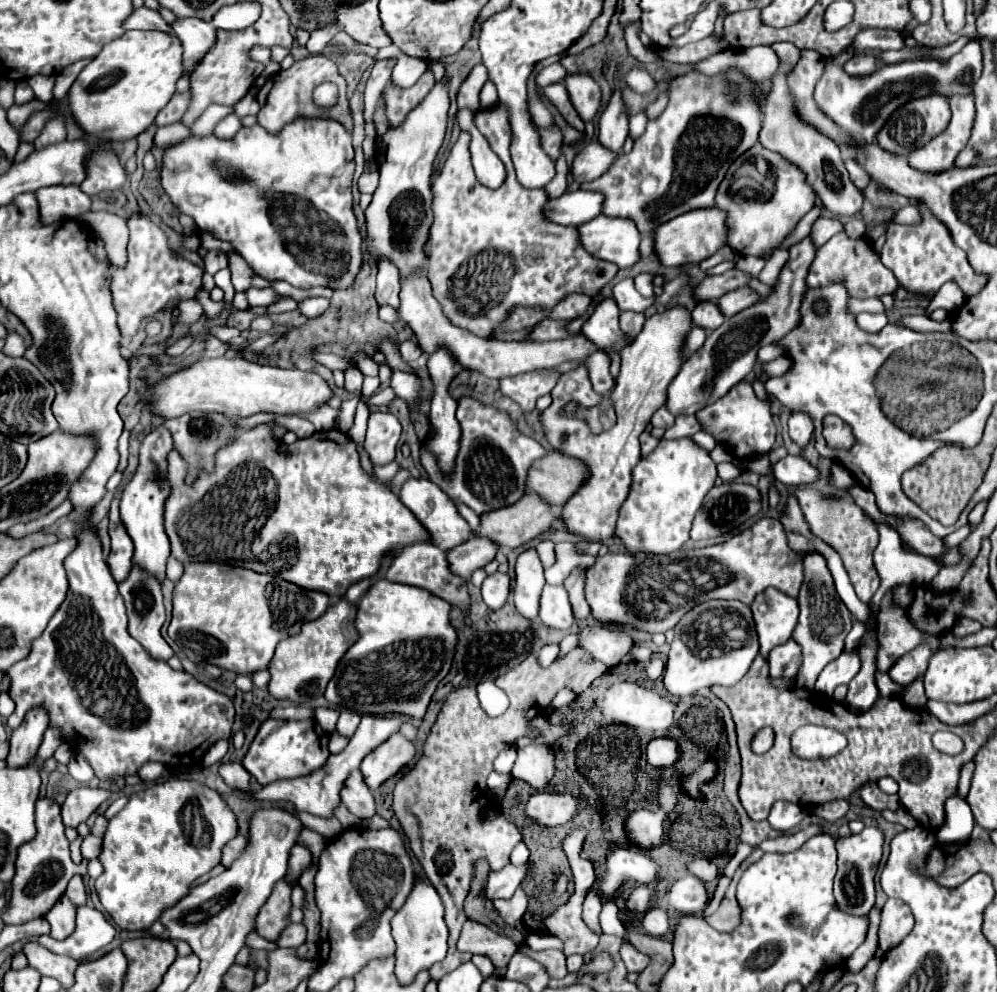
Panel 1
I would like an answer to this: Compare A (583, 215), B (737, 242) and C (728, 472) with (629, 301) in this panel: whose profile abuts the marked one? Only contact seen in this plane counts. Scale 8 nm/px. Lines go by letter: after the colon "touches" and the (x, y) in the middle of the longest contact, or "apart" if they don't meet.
A: apart
B: apart
C: apart

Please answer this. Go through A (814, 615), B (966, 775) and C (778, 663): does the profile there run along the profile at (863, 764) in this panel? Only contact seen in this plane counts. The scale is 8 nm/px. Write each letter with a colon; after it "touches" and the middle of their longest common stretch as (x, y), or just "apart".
A: touches (803, 687)
B: touches (959, 778)
C: touches (768, 667)

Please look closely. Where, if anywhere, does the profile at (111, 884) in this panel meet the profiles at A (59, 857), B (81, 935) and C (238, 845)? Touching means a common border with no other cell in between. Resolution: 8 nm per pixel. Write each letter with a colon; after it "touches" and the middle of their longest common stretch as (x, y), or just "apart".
A: apart
B: touches (109, 919)
C: touches (224, 846)

